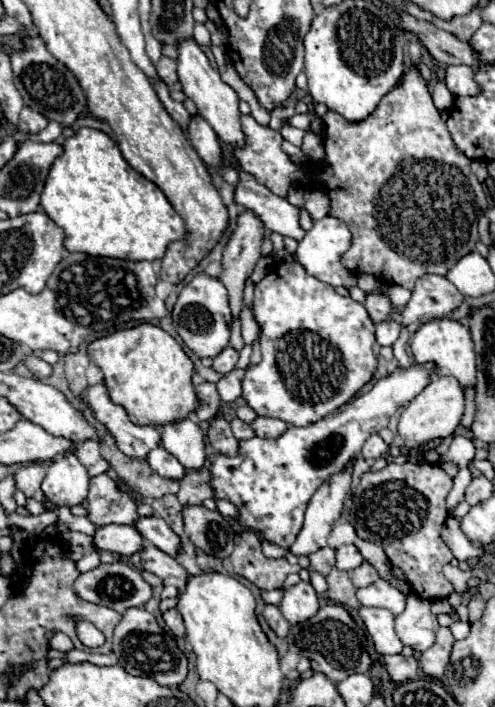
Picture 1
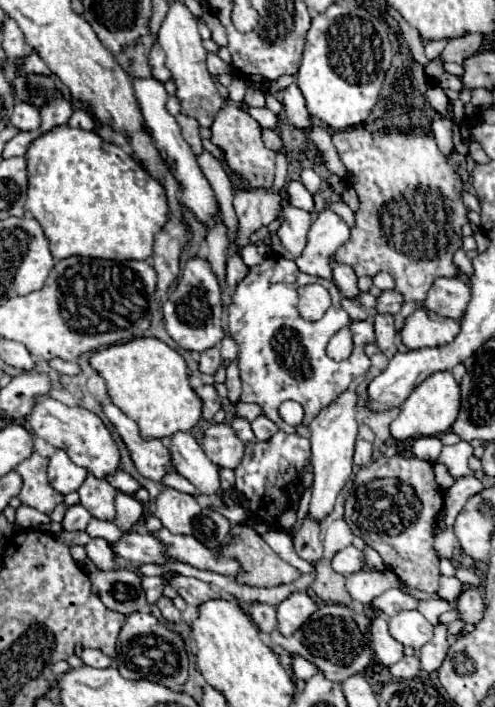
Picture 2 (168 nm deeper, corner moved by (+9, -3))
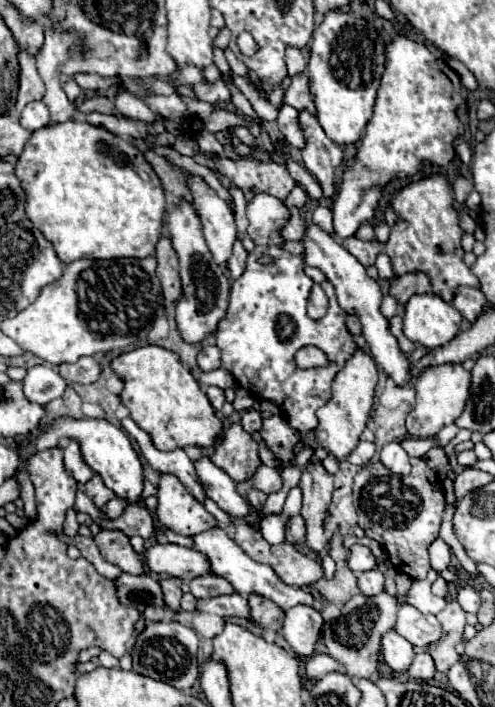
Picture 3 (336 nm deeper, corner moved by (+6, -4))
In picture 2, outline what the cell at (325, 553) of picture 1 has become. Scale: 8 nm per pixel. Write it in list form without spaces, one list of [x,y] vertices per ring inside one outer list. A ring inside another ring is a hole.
[[[305,517],[301,531],[293,539],[293,545],[295,545],[295,553],[301,559],[315,565],[323,557],[323,545],[319,541],[319,525]]]

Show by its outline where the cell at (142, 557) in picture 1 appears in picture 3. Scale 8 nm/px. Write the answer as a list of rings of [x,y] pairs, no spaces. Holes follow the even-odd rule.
[[[242,594],[198,600],[198,610],[208,612],[208,614],[216,614],[216,616],[234,616],[234,618],[248,618],[250,620],[248,598]]]

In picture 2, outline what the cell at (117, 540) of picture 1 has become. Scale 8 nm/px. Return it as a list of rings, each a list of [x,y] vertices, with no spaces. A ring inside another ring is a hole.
[[[127,531],[121,539],[111,543],[115,555],[133,561],[135,565],[141,563],[163,563],[169,557],[165,555],[165,547],[151,535],[151,533],[137,533]]]

